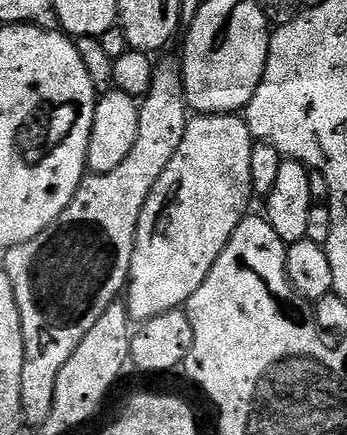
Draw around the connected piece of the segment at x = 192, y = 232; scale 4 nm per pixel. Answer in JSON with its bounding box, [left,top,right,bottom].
[125,113,253,323]

